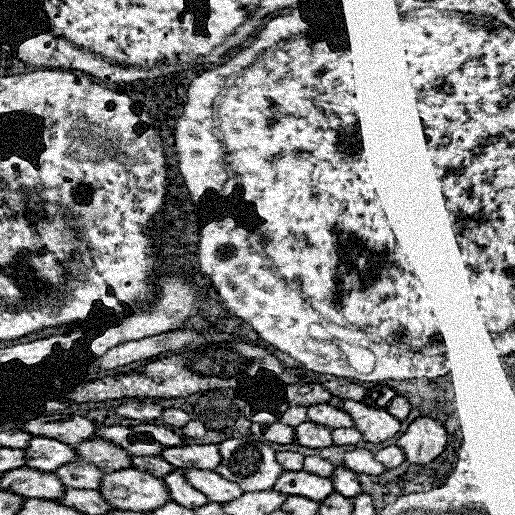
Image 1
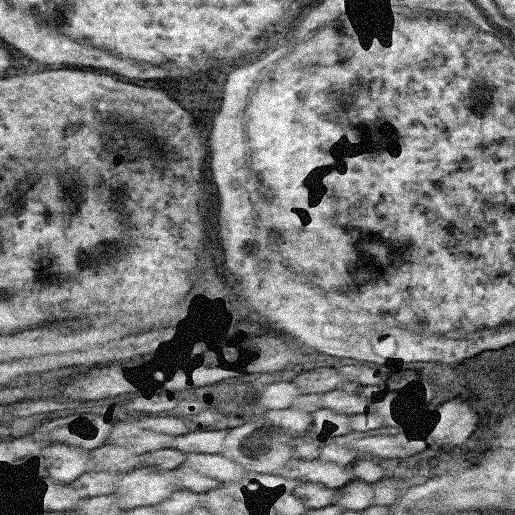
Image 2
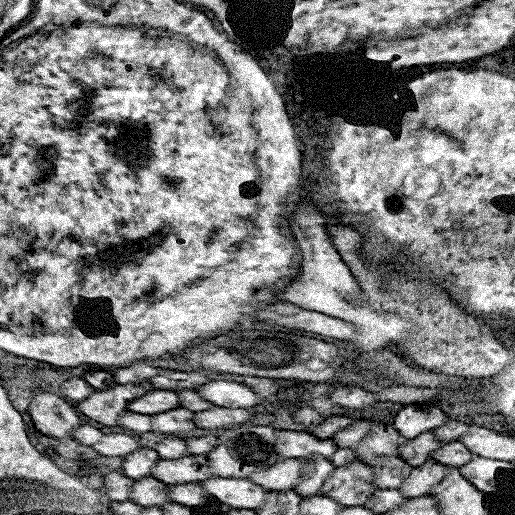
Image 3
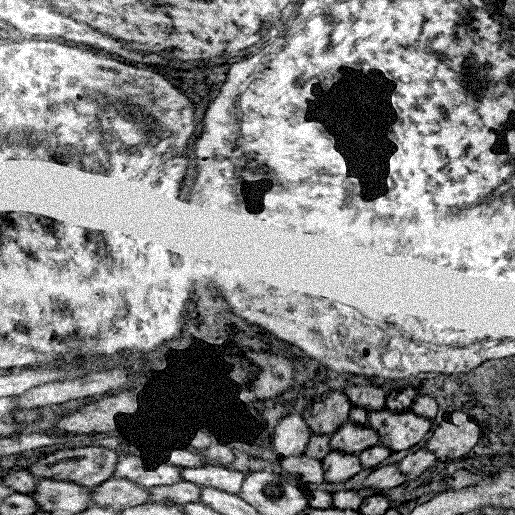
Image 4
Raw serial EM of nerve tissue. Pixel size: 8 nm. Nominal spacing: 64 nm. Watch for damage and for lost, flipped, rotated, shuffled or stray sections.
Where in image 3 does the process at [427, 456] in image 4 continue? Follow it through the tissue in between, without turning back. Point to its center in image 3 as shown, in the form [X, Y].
[84, 434]

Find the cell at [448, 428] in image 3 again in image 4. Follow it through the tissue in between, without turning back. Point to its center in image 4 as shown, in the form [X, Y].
[24, 482]

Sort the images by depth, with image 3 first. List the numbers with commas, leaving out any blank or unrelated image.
3, 1, 2, 4

